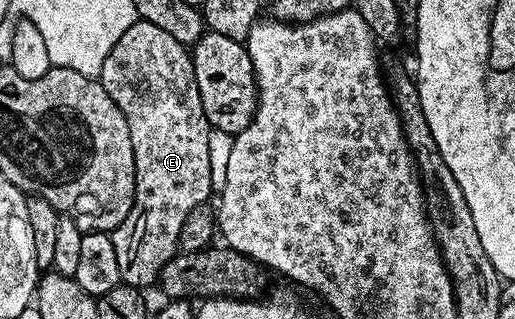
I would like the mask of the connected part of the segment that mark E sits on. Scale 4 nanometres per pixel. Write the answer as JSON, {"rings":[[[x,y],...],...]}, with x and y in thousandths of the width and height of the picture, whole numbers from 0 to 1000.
{"rings":[[[266,56],[252,72],[250,91],[231,119],[231,132],[223,132],[216,169],[208,169],[208,182],[196,210],[192,248],[200,282],[208,282],[208,295],[216,295],[216,320],[223,320],[223,332],[231,332],[231,345],[239,345],[239,357],[247,370],[247,395],[254,408],[254,445],[258,448],[258,480],[262,483],[258,643],[247,671],[247,683],[239,683],[233,708],[221,715],[216,730],[223,759],[223,809],[231,821],[231,859],[237,881],[252,890],[258,903],[282,909],[287,906],[287,890],[303,893],[311,881],[317,834],[324,834],[328,812],[346,799],[348,734],[365,665],[375,649],[400,636],[408,624],[404,614],[412,618],[416,611],[417,599],[410,571],[410,470],[406,467],[406,417],[410,404],[402,370],[394,357],[394,307],[386,307],[386,270],[379,257],[379,219],[375,216],[375,179],[369,154],[361,141],[340,132],[340,119],[332,119],[332,107],[324,107],[324,94],[309,94],[309,82],[301,82],[293,69]]]}

